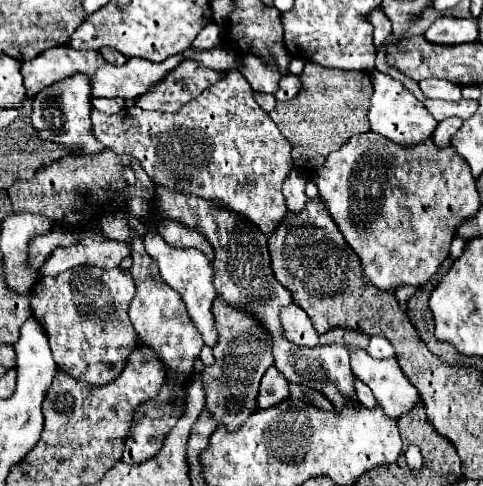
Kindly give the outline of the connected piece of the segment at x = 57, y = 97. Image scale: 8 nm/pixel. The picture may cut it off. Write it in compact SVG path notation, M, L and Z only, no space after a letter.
M72 76L64 78L64 82L56 82L56 86L50 86L48 90L42 90L34 98L34 112L32 112L32 126L36 130L36 136L40 140L56 142L64 148L72 148L78 154L94 154L100 152L104 146L94 138L92 134L92 122L90 122L90 90L88 90L88 78L84 76Z

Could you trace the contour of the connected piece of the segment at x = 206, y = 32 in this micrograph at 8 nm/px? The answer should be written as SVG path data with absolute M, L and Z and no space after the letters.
M212 22L212 24L204 26L204 30L192 42L192 48L196 48L196 50L210 50L210 48L218 46L220 40L222 40L222 26Z

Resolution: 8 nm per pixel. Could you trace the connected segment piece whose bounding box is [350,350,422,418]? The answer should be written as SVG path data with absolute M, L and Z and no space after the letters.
M356 350L356 352L352 352L350 358L352 358L354 376L360 378L374 392L374 398L376 398L378 406L384 410L384 414L388 414L390 418L400 418L402 414L408 414L408 412L412 412L412 410L422 406L422 398L420 398L416 386L402 372L402 368L398 366L396 358L376 360L376 358L368 356L366 350Z

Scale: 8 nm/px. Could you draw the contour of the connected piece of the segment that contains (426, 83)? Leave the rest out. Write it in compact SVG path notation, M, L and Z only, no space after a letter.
M438 78L420 80L420 88L424 90L428 98L440 98L440 100L450 100L450 102L458 102L462 98L462 88L448 80L438 80Z

